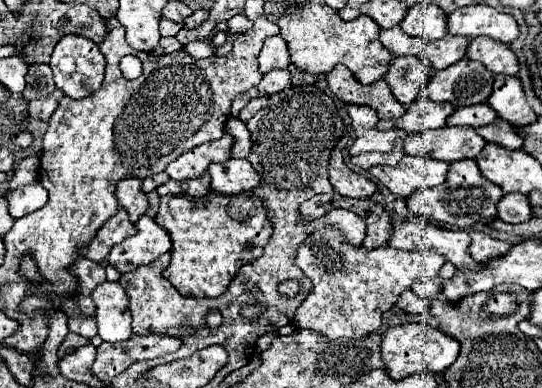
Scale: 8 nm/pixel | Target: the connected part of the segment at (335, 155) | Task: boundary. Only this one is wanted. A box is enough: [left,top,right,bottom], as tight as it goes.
[329,139,377,199]

